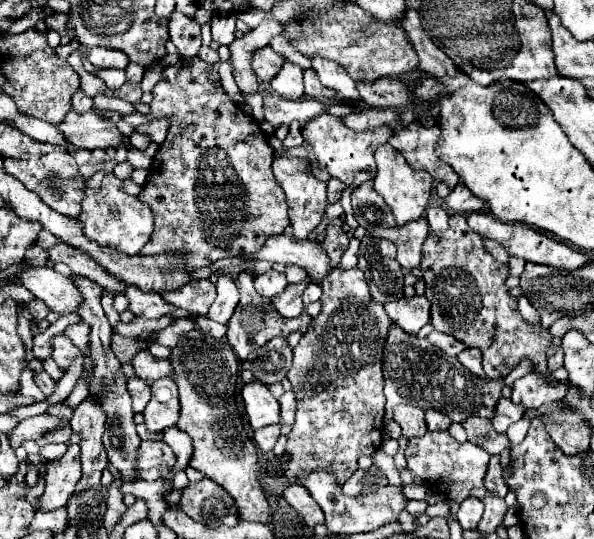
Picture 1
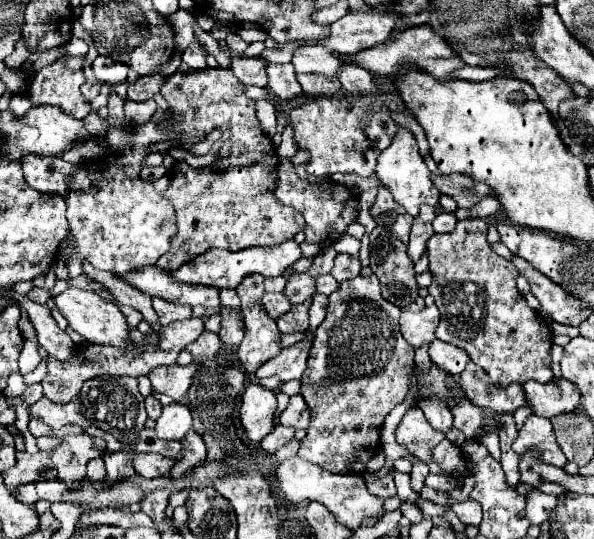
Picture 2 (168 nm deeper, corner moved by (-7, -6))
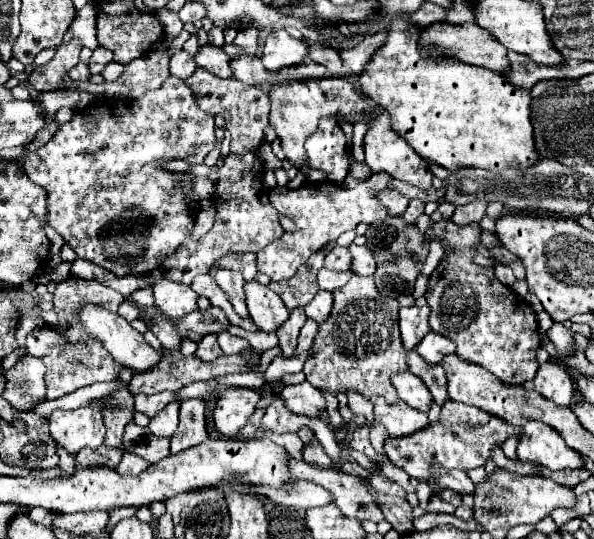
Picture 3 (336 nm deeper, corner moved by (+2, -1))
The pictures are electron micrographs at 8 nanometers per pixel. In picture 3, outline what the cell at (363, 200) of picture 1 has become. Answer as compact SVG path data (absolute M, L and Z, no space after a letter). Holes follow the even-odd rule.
M384 189L380 192L378 200L388 208L388 214L390 216L401 216L401 214L404 214L404 210L408 208L408 198L400 194L398 190Z

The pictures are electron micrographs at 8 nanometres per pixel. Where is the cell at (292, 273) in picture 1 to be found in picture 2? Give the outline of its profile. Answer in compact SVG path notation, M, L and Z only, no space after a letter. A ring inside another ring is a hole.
M319 275L317 277L317 285L315 285L315 291L317 293L323 293L323 295L331 295L335 289L337 289L337 281L331 277L331 275Z

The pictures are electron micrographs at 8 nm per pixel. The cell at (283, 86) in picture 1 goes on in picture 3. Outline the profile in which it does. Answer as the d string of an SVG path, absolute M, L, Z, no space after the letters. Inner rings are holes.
M248 54L230 58L230 68L232 68L234 78L244 82L244 84L262 86L262 84L270 84L276 78L276 72L266 70L260 58L254 58Z

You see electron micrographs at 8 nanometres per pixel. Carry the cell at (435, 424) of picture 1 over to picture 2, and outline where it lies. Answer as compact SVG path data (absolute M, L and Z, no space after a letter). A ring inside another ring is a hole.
M423 399L423 403L419 407L425 413L425 417L433 429L447 433L453 427L453 415L441 399Z

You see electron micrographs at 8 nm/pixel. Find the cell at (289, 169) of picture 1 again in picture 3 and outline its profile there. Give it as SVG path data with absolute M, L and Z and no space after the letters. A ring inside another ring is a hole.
M378 172L378 174L372 174L366 182L360 182L352 190L342 188L338 184L330 184L330 182L324 182L322 186L302 186L298 190L288 190L288 188L272 190L270 204L282 216L288 216L294 220L294 230L284 232L280 238L276 238L272 244L268 244L256 254L258 270L270 276L270 280L288 280L298 272L298 268L308 260L308 256L322 250L330 242L336 242L336 238L342 232L354 230L360 222L364 224L382 222L388 214L386 214L386 208L374 208L376 204L374 204L372 192L386 188L390 180L392 180L390 174Z

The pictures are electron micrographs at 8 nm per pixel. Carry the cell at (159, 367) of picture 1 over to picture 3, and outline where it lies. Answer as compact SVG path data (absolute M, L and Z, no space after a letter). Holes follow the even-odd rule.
M166 350L162 354L160 364L156 368L152 368L152 372L134 374L134 378L128 384L128 390L132 394L158 394L158 392L164 392L164 390L176 392L176 390L192 384L192 382L198 382L198 380L210 380L210 378L232 374L232 372L250 372L250 370L256 370L256 368L252 368L250 362L244 356L222 356L214 362L204 362L198 356L182 356L180 352Z

